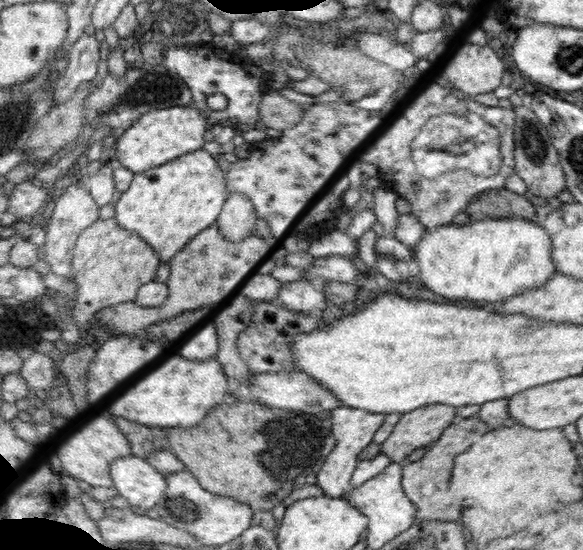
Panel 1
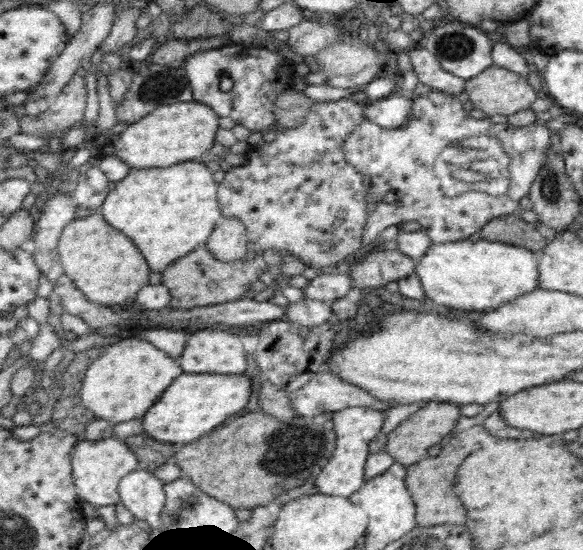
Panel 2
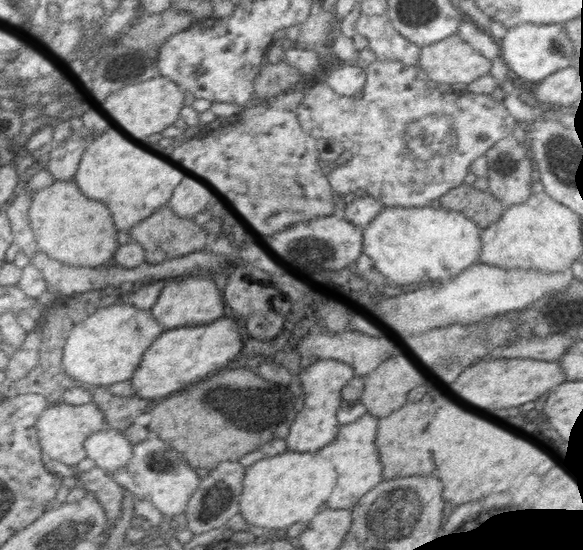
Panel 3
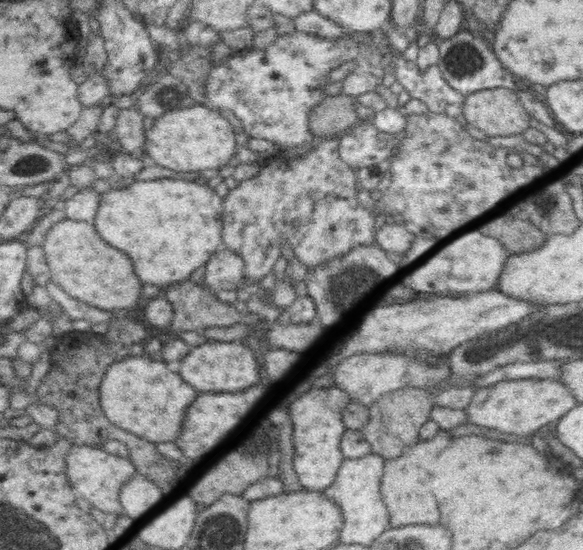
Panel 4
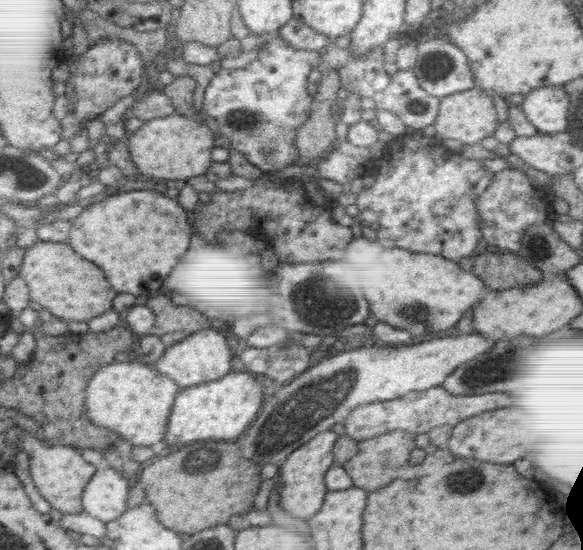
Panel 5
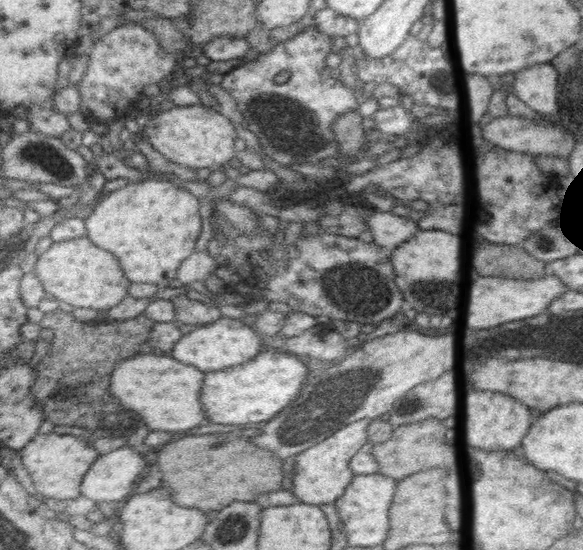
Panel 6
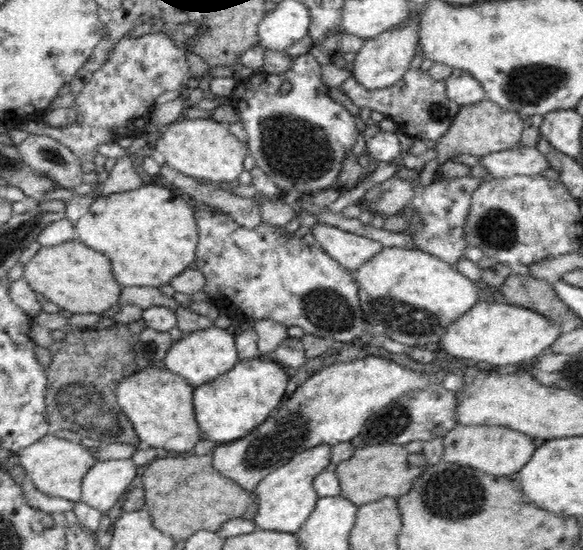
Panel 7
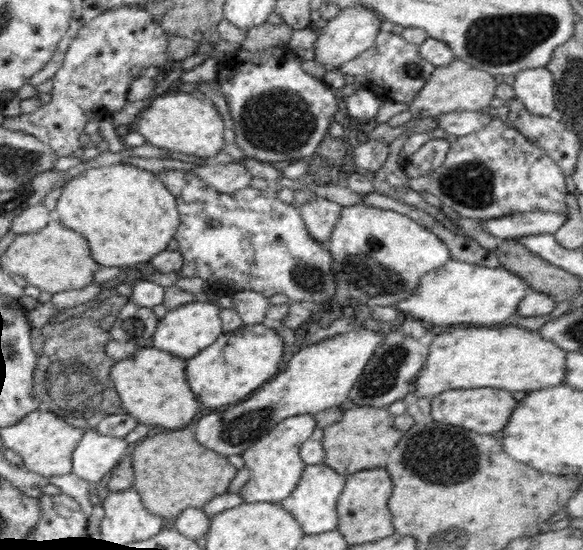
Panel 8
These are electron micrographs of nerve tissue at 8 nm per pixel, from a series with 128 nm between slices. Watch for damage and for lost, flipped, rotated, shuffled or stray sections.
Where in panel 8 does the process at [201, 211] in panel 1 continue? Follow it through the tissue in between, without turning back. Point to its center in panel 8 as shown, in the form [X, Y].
[129, 215]

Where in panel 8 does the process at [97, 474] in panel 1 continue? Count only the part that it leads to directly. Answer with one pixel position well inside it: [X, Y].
[46, 443]

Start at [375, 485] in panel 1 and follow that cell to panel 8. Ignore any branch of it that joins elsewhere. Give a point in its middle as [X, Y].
[316, 504]

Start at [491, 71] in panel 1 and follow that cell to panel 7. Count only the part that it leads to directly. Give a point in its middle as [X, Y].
[484, 128]

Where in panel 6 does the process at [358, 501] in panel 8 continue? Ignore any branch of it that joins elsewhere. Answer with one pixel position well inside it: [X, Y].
[419, 518]

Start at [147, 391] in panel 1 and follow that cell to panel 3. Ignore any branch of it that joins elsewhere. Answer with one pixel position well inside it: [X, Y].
[178, 357]

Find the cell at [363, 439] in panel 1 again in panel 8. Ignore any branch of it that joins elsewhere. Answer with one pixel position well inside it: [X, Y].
[277, 468]

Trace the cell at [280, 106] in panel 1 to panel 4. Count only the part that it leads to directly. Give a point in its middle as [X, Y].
[338, 115]

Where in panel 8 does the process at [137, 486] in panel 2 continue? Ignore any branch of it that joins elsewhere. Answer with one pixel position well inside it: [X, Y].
[97, 456]

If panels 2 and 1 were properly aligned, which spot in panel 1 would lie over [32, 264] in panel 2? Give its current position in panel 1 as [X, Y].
[36, 270]

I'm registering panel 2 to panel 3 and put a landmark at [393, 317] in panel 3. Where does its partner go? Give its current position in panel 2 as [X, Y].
[434, 341]

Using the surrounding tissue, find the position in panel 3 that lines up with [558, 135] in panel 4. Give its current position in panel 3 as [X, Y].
[505, 84]

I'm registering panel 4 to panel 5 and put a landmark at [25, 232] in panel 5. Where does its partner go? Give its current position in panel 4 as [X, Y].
[40, 215]

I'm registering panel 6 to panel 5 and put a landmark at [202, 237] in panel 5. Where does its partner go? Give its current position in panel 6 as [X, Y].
[222, 221]

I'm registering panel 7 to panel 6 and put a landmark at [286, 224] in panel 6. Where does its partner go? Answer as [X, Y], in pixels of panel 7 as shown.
[281, 241]

